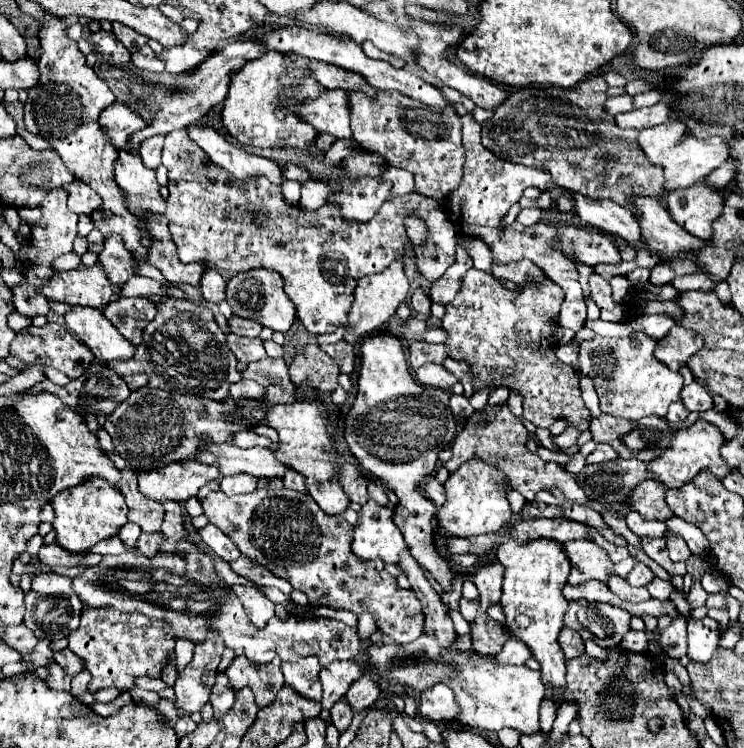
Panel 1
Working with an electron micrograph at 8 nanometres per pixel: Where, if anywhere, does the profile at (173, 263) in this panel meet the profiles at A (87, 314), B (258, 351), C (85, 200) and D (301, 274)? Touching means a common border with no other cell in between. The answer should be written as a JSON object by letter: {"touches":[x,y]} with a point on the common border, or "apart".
{"A":"apart","B":"apart","C":"apart","D":{"touches":[178,254]}}

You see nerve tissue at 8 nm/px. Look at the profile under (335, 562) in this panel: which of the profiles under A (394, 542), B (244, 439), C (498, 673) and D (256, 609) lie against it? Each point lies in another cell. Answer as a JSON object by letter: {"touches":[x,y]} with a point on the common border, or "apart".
{"A":{"touches":[354,552]},"B":"apart","C":{"touches":[423,618]},"D":"apart"}

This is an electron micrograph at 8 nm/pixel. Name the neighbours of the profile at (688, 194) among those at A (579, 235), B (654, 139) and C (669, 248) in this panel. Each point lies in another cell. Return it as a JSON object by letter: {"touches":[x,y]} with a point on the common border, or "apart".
{"A":"apart","B":{"touches":[685,187]},"C":{"touches":[680,226]}}

